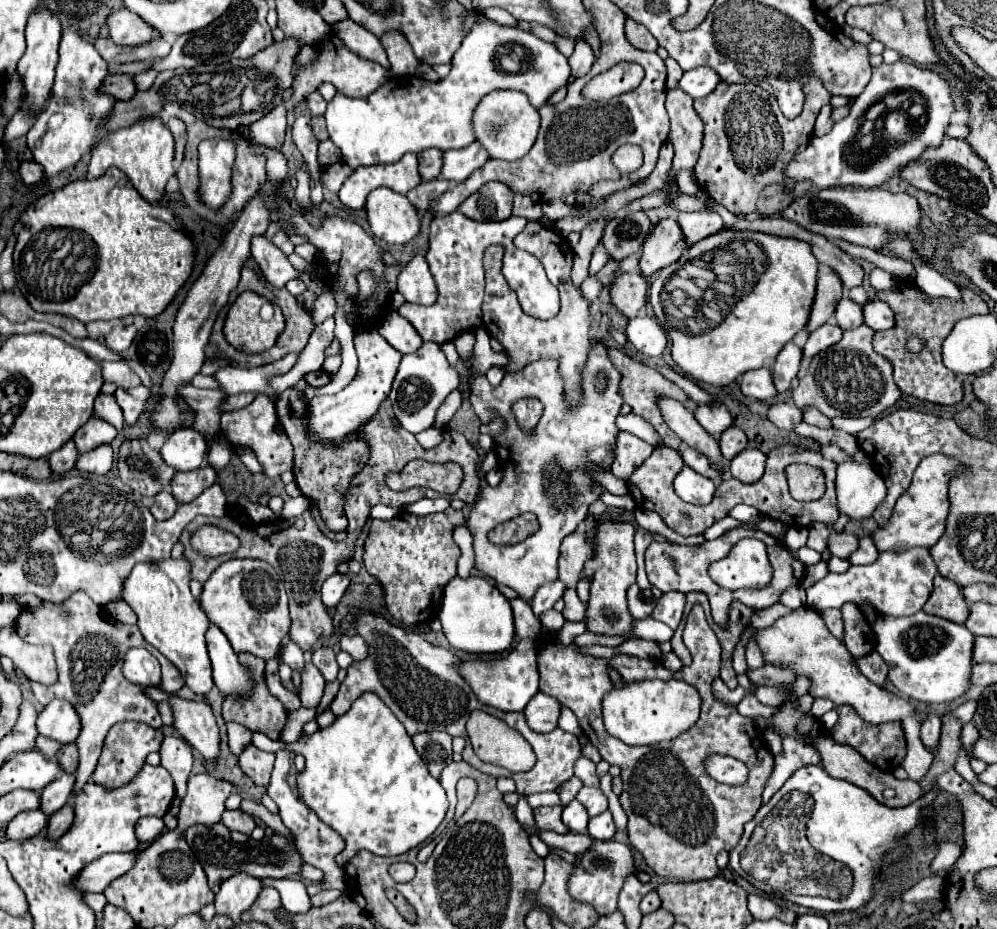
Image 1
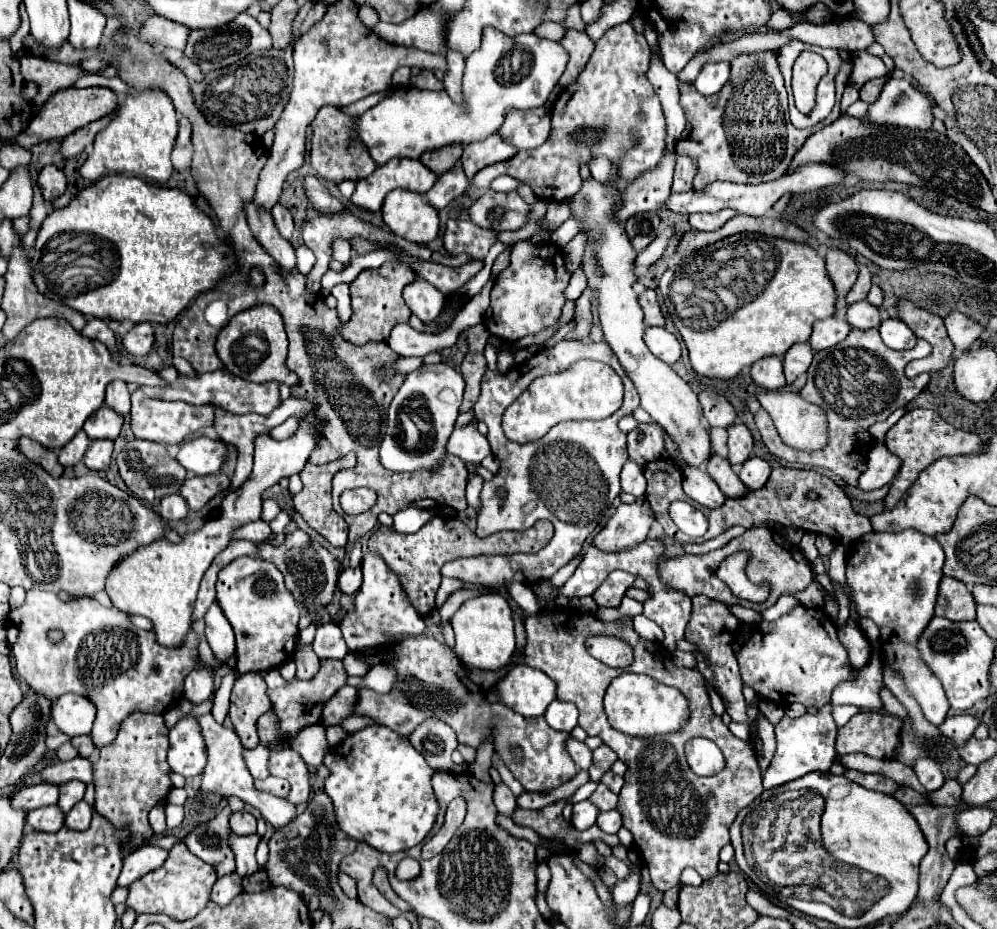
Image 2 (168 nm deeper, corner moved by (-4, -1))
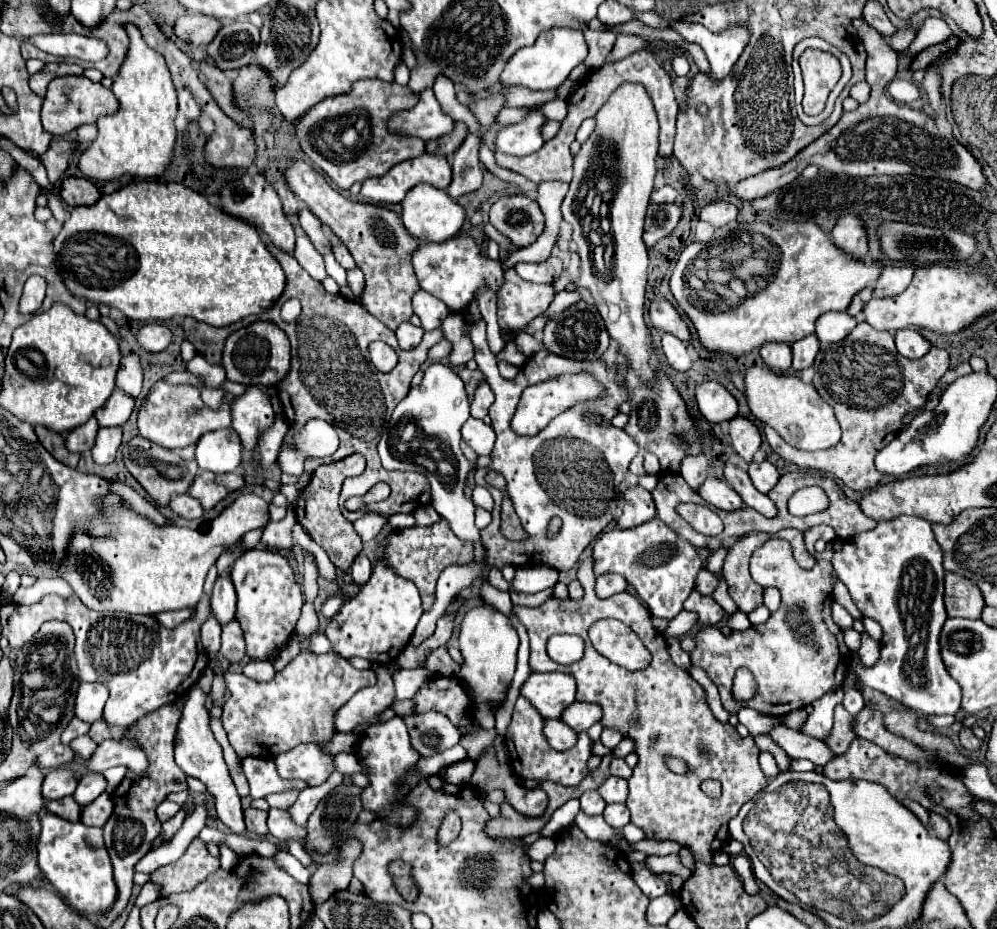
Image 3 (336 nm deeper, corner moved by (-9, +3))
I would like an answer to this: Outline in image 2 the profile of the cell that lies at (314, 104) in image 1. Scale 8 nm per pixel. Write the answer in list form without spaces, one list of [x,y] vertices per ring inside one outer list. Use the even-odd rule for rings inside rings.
[[[326,105],[318,111],[316,119],[312,121],[312,149],[310,149],[310,163],[326,181],[340,185],[342,181],[360,181],[374,173],[378,167],[372,157],[368,155],[366,145],[356,135],[356,119],[346,115],[338,107]]]

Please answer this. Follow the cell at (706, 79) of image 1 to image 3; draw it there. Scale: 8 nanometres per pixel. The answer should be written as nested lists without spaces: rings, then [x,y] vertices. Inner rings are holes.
[[[685,19],[671,23],[671,29],[677,31],[683,39],[695,41],[703,47],[709,59],[709,77],[713,81],[721,81],[725,75],[729,75],[749,39],[749,33],[741,27],[729,29],[725,33],[711,33],[697,23],[687,23]]]

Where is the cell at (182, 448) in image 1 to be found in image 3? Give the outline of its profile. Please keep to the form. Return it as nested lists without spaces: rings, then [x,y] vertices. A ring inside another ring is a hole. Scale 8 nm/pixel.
[[[233,429],[211,431],[197,441],[195,461],[203,471],[229,473],[241,465],[241,449],[241,439]]]

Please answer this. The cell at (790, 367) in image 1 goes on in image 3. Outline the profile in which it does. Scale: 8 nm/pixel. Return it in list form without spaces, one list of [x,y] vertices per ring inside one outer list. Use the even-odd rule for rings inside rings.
[[[809,335],[809,337],[793,343],[791,349],[793,349],[793,369],[803,371],[803,369],[813,365],[813,359],[819,351],[819,341],[815,335]]]

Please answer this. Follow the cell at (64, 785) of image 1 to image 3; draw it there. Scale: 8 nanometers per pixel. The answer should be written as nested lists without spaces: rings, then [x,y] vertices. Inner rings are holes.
[[[85,773],[77,781],[77,791],[73,793],[73,799],[85,807],[93,799],[97,799],[105,791],[105,777],[101,773]]]

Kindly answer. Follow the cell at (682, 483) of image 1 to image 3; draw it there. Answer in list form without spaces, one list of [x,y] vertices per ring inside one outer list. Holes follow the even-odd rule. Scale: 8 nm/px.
[[[705,479],[705,483],[701,483],[701,487],[697,489],[697,493],[713,507],[723,509],[723,511],[735,511],[743,507],[741,497],[735,493],[735,489],[723,481],[723,479]]]

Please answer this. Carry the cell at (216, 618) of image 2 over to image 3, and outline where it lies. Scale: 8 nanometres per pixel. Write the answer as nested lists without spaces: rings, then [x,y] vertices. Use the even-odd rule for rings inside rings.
[[[229,575],[219,577],[215,581],[213,593],[211,593],[211,609],[213,609],[215,619],[221,625],[227,625],[229,621],[235,619],[235,599],[237,599],[235,597],[235,587],[233,587]]]

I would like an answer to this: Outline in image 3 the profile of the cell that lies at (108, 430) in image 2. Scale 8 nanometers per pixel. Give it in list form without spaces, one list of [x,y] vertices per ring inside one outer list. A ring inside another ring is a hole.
[[[115,389],[103,407],[95,411],[99,427],[121,427],[133,411],[133,397]]]

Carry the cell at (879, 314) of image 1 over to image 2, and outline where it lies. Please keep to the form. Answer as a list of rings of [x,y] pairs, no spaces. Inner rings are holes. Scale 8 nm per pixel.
[[[886,319],[880,325],[880,335],[882,341],[890,347],[890,349],[912,349],[916,345],[916,335],[910,331],[910,327],[900,321],[900,319]]]

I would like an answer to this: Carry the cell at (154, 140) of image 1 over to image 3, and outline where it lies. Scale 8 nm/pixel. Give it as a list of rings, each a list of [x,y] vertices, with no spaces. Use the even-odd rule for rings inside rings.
[[[127,25],[129,31],[129,53],[113,81],[113,93],[121,107],[115,115],[97,119],[97,139],[79,157],[81,173],[95,181],[115,181],[123,175],[133,179],[161,177],[173,161],[175,151],[175,117],[177,117],[177,91],[171,81],[171,73],[165,59],[151,49],[135,25]]]

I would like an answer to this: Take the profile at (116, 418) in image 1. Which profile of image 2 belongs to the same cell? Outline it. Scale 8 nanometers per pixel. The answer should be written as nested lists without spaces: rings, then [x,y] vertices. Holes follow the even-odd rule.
[[[112,381],[108,387],[106,387],[106,401],[104,401],[108,407],[116,409],[120,415],[128,415],[130,413],[130,391],[128,391],[128,385],[126,381]]]

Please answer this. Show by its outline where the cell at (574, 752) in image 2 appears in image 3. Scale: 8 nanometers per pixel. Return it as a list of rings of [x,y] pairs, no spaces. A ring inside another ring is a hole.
[[[545,719],[543,733],[545,733],[549,745],[557,751],[567,751],[577,745],[577,733],[559,719]]]

